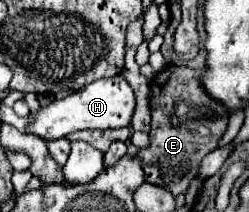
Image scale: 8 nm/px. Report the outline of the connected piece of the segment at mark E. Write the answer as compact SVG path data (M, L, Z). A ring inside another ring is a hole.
M170 64L162 72L158 72L150 82L148 106L152 114L152 122L150 122L152 144L150 148L140 150L142 168L146 174L146 182L166 188L174 196L186 194L190 182L198 174L198 166L202 158L214 148L218 148L218 140L224 134L226 122L230 118L220 104L214 104L214 100L206 96L198 80L200 74L202 74L200 70L190 70L186 66ZM184 100L186 100L186 108L184 108Z

